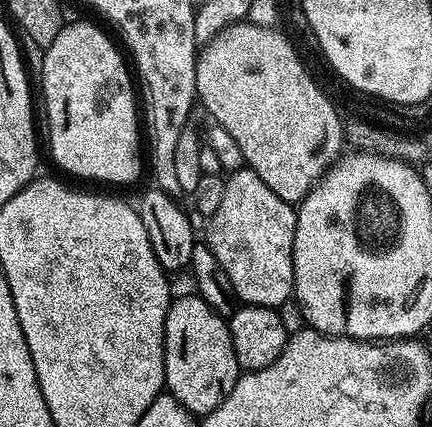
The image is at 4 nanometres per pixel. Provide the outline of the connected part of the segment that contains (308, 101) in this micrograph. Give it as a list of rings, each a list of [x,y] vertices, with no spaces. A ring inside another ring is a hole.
[[[250,21],[234,23],[202,44],[195,60],[195,93],[201,107],[203,103],[217,126],[237,141],[244,164],[286,203],[302,203],[311,188],[323,178],[323,172],[344,150],[344,120],[339,119],[326,93],[315,84],[294,45],[275,27],[258,27]],[[322,147],[323,155],[318,155]]]

